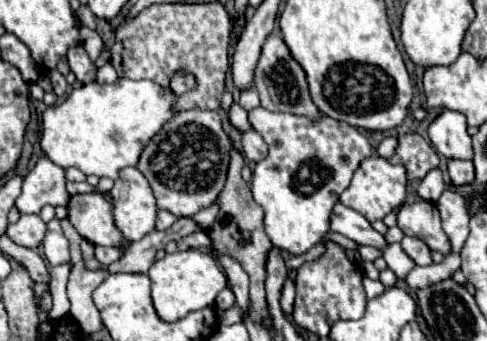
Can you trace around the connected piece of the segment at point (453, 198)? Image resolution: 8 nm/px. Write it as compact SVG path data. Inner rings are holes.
M443 191L443 195L437 201L437 207L443 219L443 231L451 241L451 253L459 253L469 235L467 203L459 193Z

